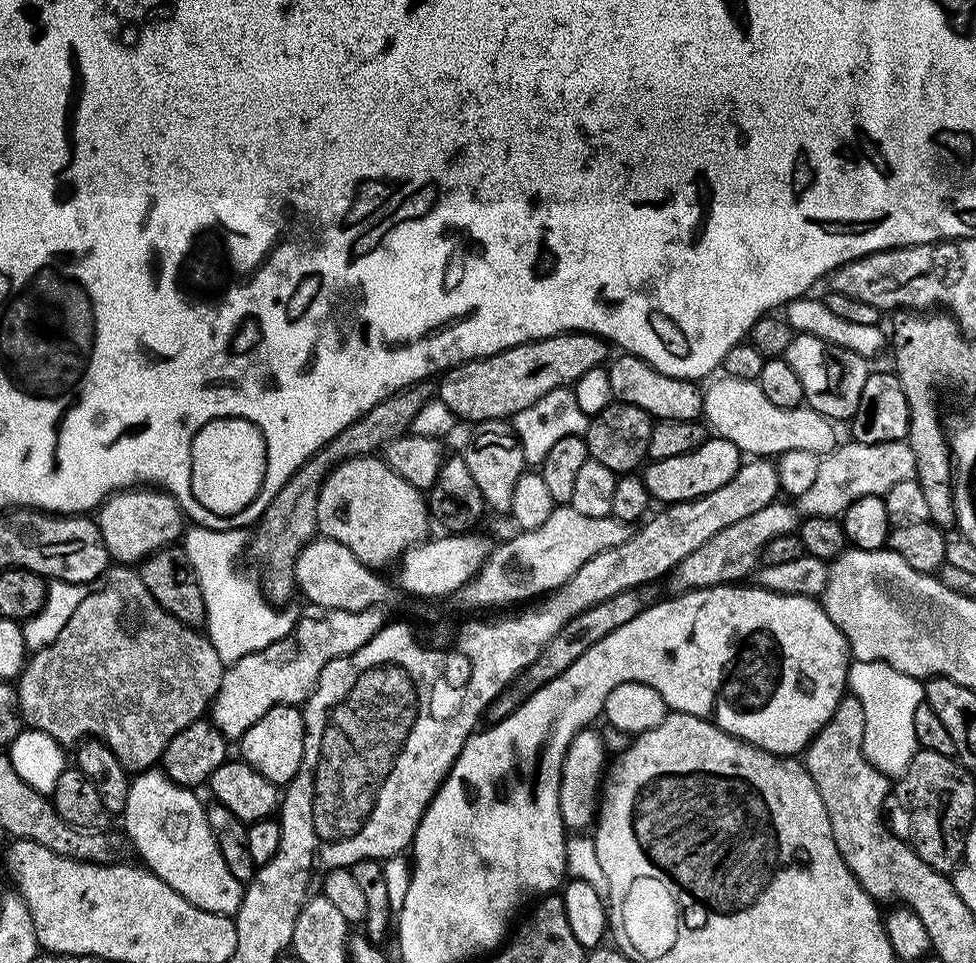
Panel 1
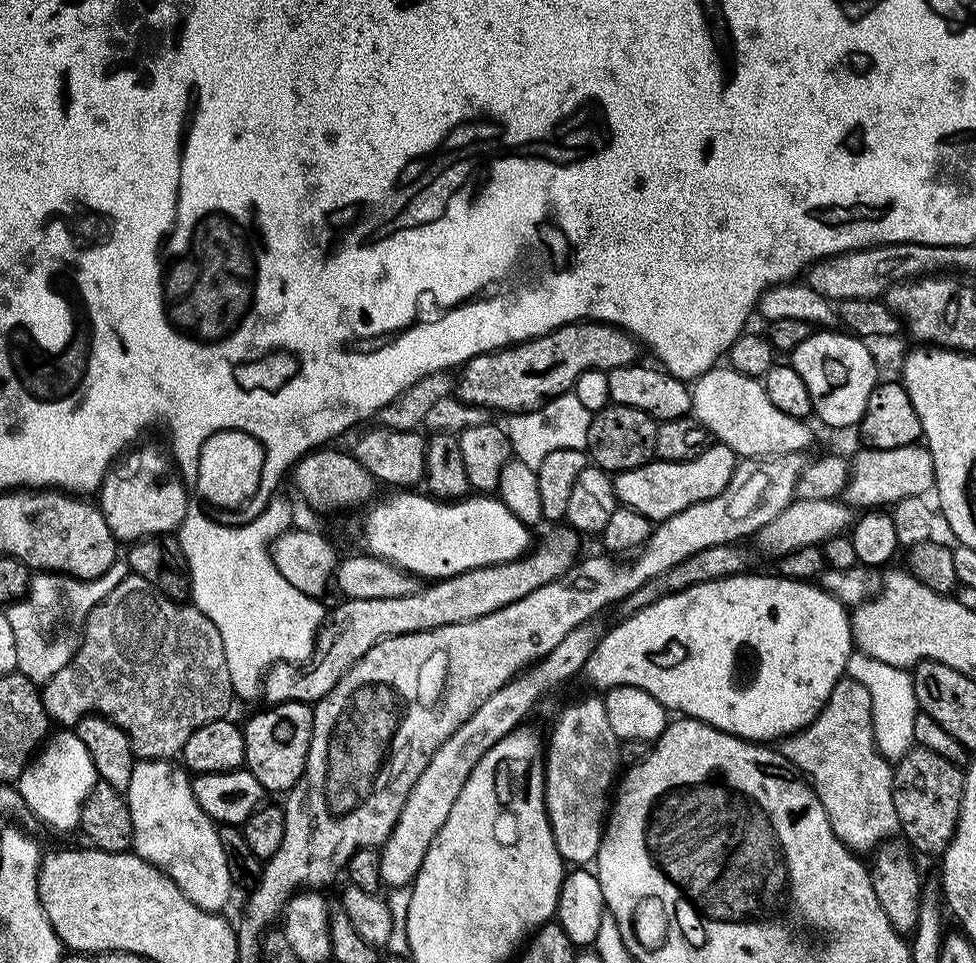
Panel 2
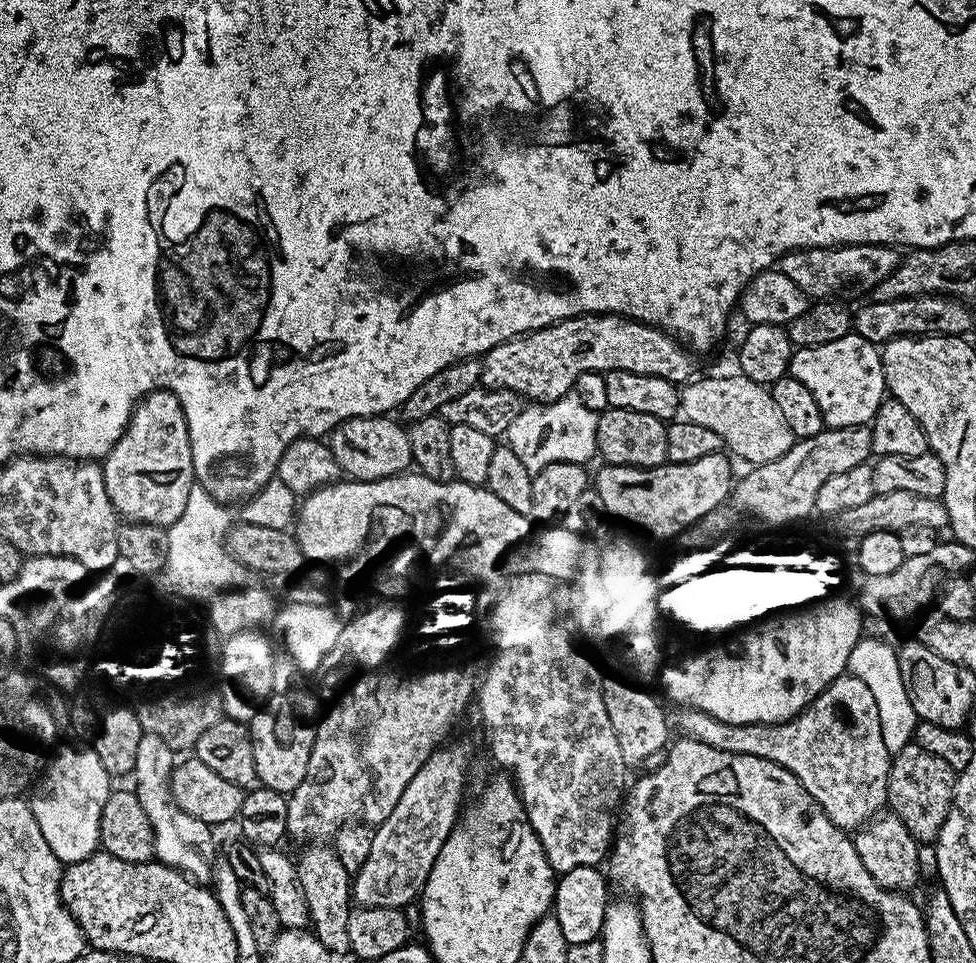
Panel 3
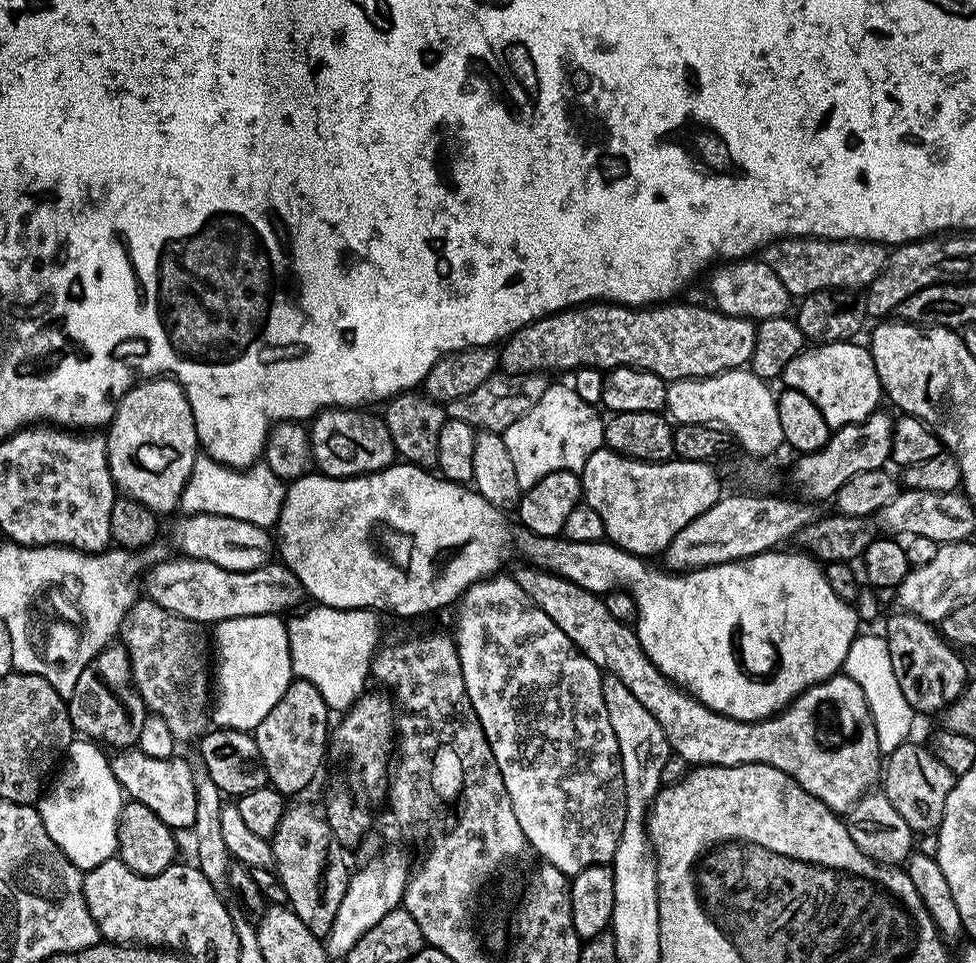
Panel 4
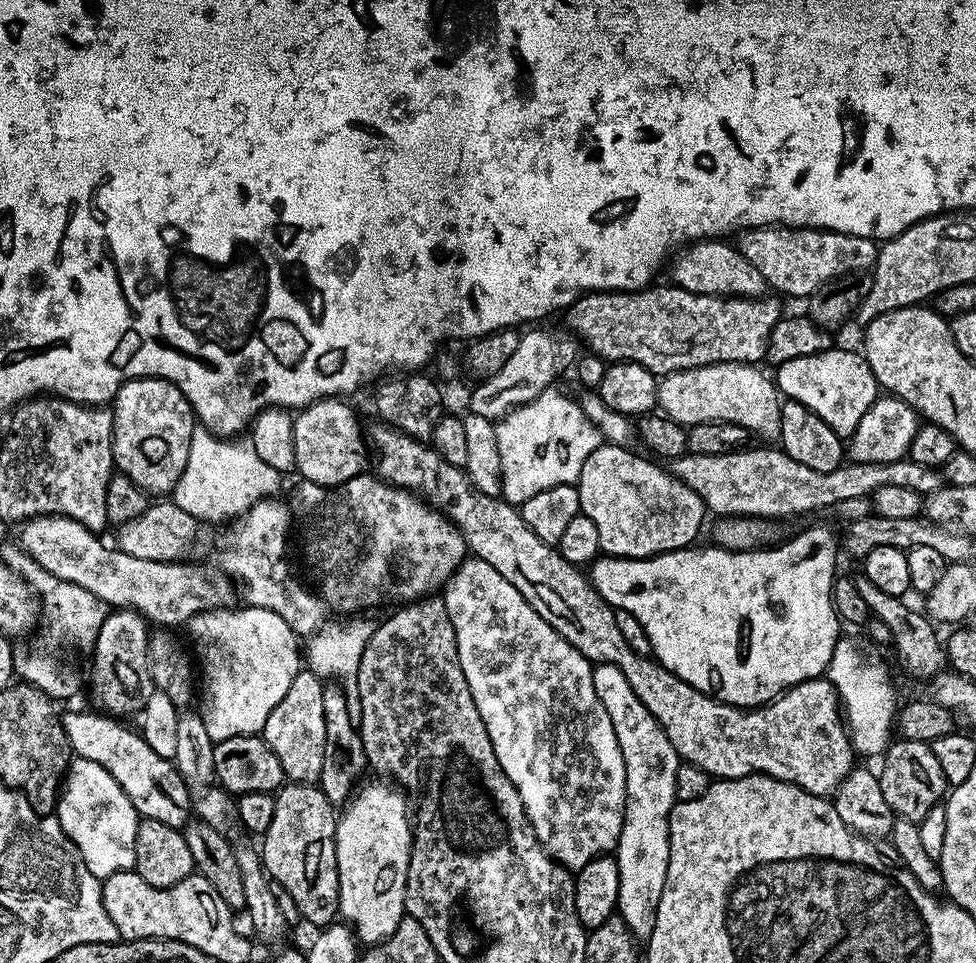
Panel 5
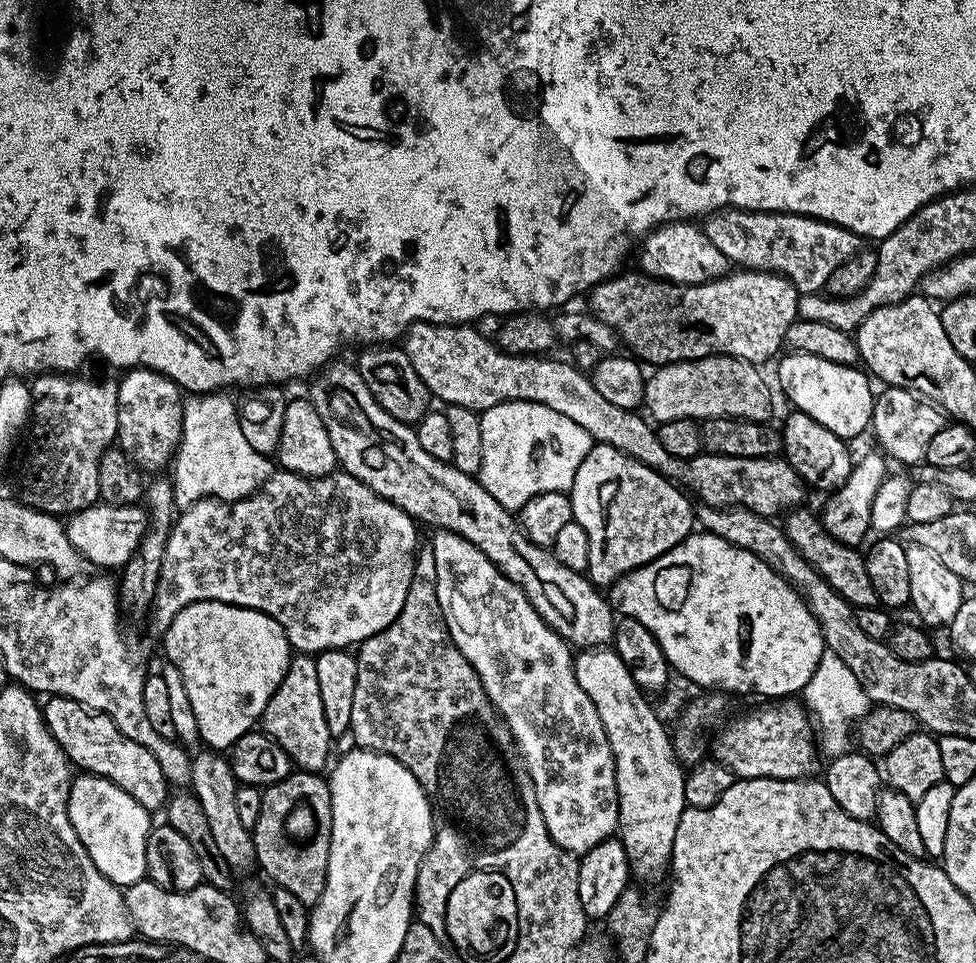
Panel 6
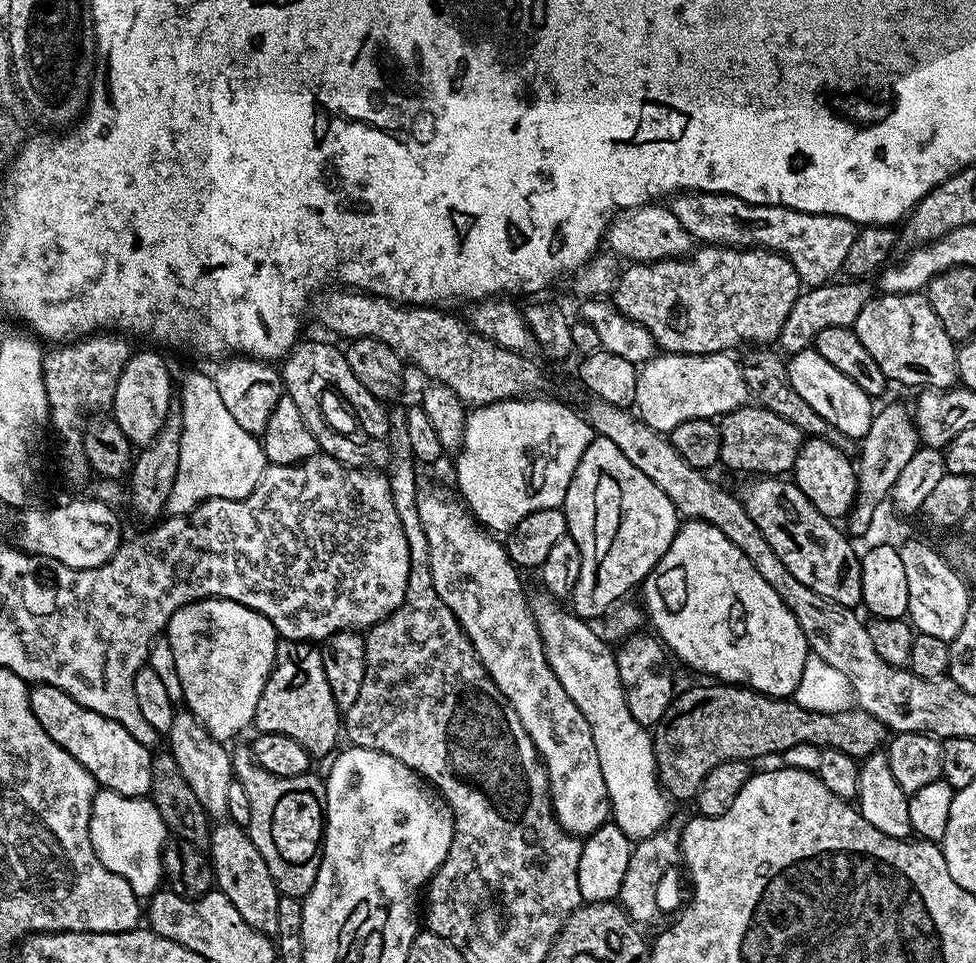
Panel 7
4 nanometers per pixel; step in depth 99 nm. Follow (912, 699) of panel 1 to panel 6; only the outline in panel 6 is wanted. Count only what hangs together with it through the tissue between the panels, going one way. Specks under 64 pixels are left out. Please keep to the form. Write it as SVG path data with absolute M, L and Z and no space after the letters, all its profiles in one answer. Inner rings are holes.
M824 651L810 682L804 687L802 700L815 723L824 727L824 737L821 735L818 740L819 747L823 751L825 748L829 752L827 755L832 758L846 756L853 751L854 725L868 713L870 701L858 678L854 678L854 674L842 662L842 658L838 658L838 654Z

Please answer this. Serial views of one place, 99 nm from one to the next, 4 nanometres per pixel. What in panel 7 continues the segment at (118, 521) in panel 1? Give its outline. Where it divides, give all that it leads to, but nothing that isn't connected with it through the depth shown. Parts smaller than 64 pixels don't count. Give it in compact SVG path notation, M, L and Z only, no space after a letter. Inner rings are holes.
M137 351L128 359L118 378L110 415L118 422L122 434L126 434L133 446L143 446L152 441L154 434L158 434L168 407L174 402L173 398L174 384L172 388L172 376L168 373L163 358L156 352Z

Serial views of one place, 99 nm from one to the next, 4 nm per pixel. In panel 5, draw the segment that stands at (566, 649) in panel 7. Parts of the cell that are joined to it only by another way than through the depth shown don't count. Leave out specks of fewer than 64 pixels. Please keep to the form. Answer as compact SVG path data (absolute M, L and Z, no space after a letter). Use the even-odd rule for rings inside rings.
M596 664L592 677L594 690L598 690L598 702L606 706L606 714L610 714L610 722L614 722L614 734L626 762L624 825L614 849L618 866L618 902L614 916L637 945L648 946L656 939L660 899L666 886L666 870L670 866L668 816L678 802L674 774L678 774L682 761L654 714L650 714L650 710L642 706L638 694L630 690L630 682L626 682L626 674L622 674L618 666Z

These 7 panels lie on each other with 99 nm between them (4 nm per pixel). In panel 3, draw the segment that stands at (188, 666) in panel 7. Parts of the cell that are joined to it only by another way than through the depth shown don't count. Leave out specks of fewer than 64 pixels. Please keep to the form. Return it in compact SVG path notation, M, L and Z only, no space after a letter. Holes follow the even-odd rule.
M263 631L235 632L223 641L224 649L220 652L218 676L219 679L220 676L224 679L222 712L229 720L251 721L258 711L257 705L273 695L272 683L275 680L275 666L278 660L276 656L272 657L271 642L260 632Z

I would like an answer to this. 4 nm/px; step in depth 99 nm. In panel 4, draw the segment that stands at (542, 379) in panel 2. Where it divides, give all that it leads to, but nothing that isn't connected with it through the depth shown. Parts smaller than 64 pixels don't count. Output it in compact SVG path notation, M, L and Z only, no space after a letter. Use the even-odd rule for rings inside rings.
M589 302L583 306L566 308L563 312L556 312L553 316L544 316L525 328L512 333L507 340L503 341L500 353L500 368L505 373L521 376L524 372L538 372L541 374L553 374L552 372L571 373L578 368L599 368L611 370L614 368L641 368L647 372L658 374L665 382L673 380L701 380L704 376L717 376L719 372L732 372L736 368L744 368L751 361L754 354L754 338L756 337L756 324L741 316L731 316L717 310L715 307L703 308L700 304L676 304L680 302L665 302L651 306L629 306L627 304L614 304L611 302Z

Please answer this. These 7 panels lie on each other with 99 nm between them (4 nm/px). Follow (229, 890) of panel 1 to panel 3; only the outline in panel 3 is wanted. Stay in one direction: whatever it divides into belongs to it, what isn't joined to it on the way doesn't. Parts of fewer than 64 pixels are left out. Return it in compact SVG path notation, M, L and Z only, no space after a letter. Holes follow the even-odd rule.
M145 736L138 742L138 762L134 773L134 791L146 818L152 827L155 842L155 859L164 865L178 869L197 883L207 883L212 879L212 866L218 855L212 841L213 829L206 822L186 814L172 801L170 777L178 763L177 753L162 738Z

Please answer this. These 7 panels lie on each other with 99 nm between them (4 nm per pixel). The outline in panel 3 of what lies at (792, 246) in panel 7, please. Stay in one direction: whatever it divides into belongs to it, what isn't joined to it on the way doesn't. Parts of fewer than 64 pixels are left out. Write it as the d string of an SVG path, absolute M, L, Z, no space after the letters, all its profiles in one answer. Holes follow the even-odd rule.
M846 244L835 248L799 248L778 261L778 270L791 278L813 301L870 294L902 259L895 247L886 244Z

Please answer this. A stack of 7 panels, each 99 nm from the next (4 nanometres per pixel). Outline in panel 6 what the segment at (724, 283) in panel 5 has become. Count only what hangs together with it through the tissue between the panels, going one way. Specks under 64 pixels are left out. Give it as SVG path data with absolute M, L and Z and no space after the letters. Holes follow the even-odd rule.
M696 222L662 224L653 228L639 245L639 271L655 280L668 280L672 284L705 284L728 275L730 265L726 254L714 247L714 242L706 238L703 227Z

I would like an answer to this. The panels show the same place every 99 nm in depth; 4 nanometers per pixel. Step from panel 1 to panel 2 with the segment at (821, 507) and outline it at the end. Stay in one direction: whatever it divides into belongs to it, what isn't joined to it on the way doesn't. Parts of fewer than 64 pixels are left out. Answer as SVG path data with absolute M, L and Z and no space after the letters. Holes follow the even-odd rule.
M911 444L897 448L865 447L863 451L851 457L850 479L842 493L853 509L880 510L896 505L908 496L927 497L933 491L936 482L934 458L927 447Z

